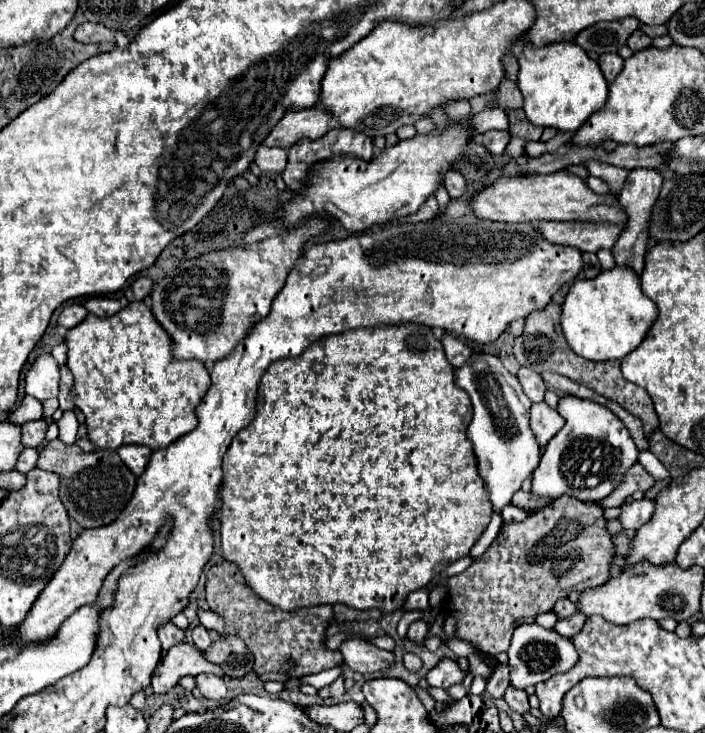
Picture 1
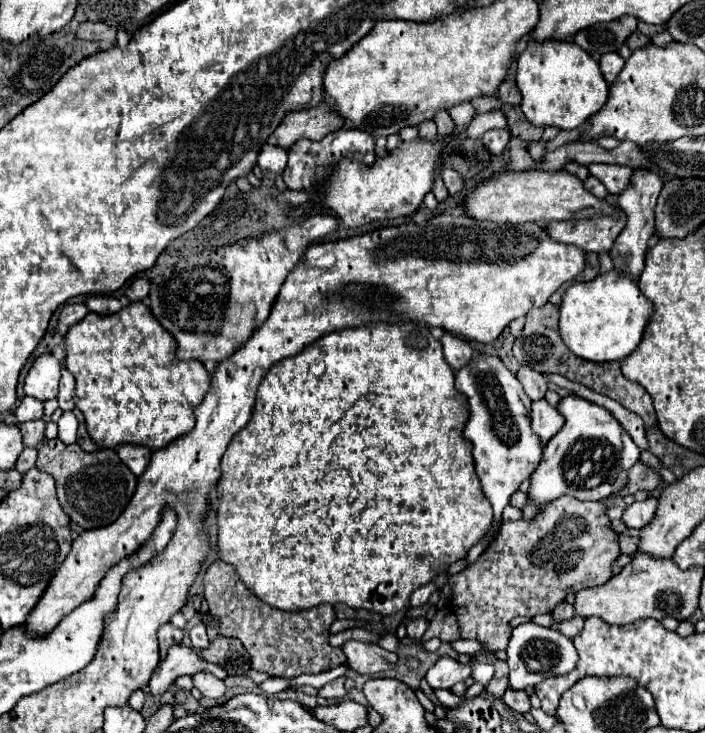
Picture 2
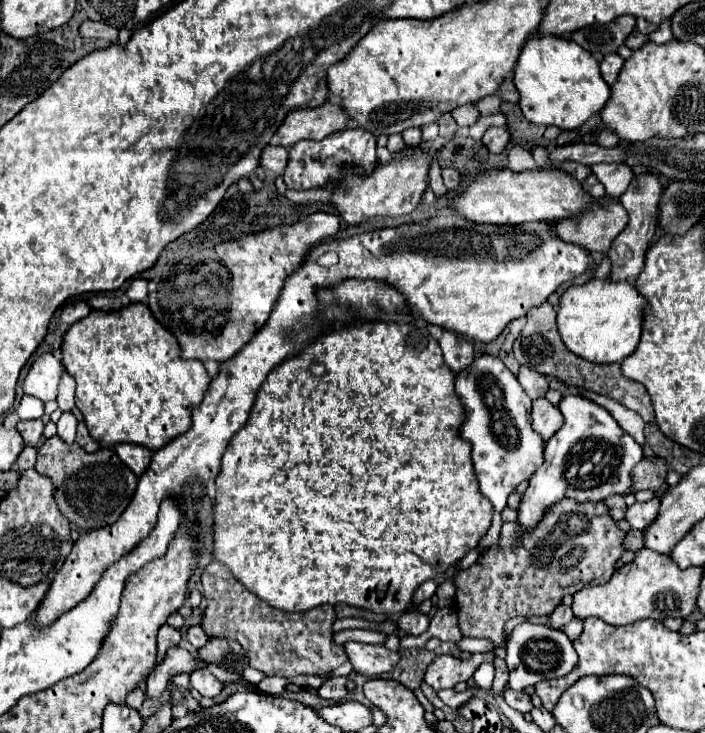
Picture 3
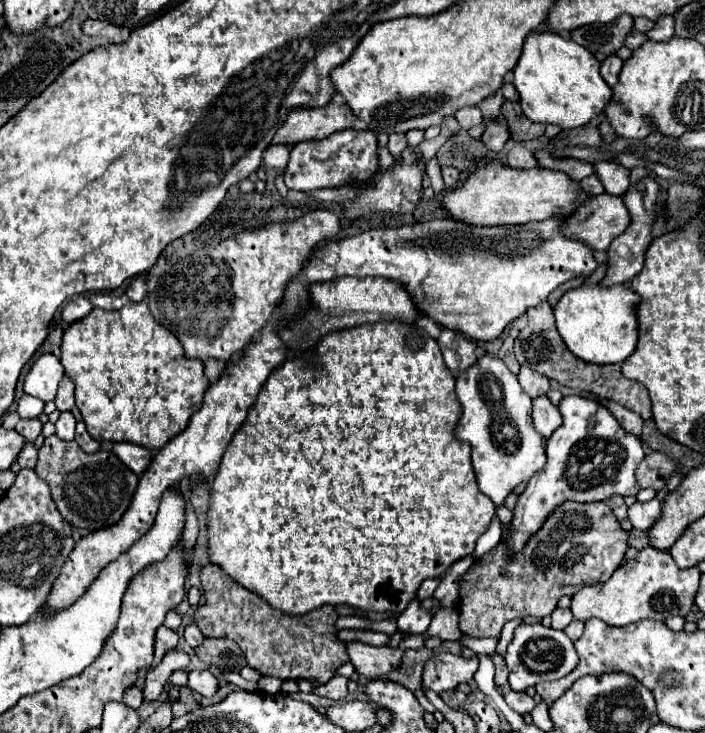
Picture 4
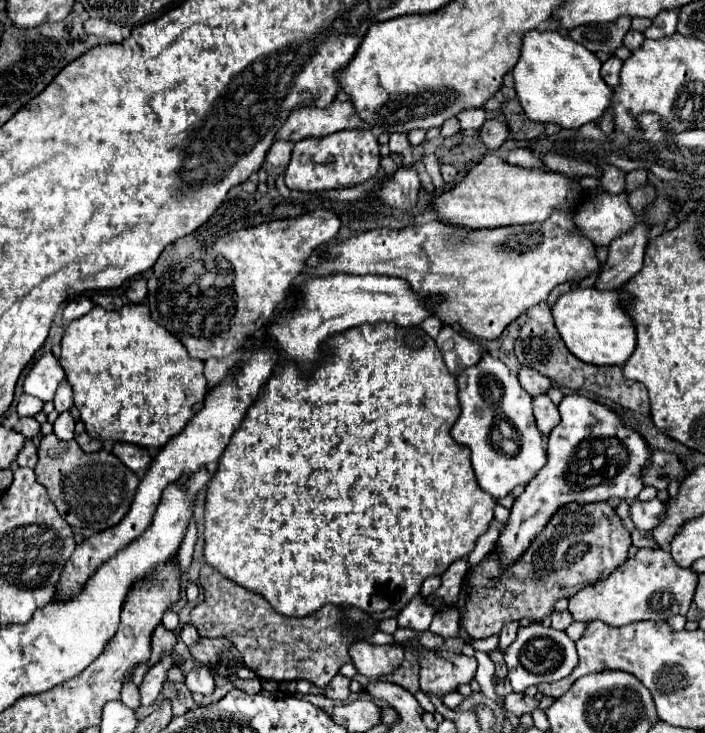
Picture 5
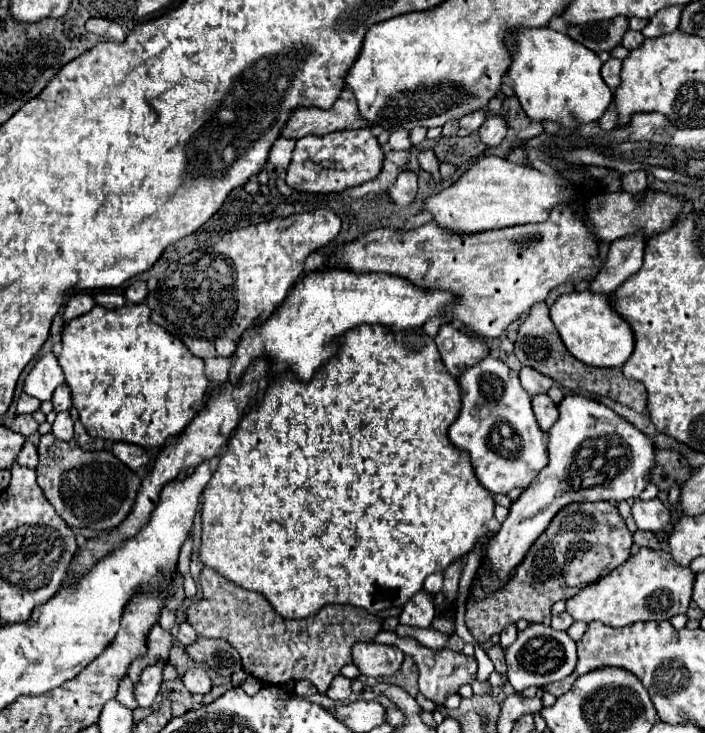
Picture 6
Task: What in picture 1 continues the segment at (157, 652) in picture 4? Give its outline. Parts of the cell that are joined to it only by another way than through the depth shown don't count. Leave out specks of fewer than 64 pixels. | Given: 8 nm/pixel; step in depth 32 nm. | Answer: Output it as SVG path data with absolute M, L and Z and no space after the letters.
M168 622L168 624L160 626L160 630L158 630L158 638L160 638L160 642L162 642L162 654L166 654L170 646L182 642L182 638L184 638L184 630L180 630L180 628L176 628L172 622Z

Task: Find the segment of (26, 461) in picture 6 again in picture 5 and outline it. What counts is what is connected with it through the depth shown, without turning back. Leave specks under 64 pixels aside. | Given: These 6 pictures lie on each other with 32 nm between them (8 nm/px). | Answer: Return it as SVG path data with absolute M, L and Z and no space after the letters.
M28 440L22 448L22 452L18 454L16 458L16 464L18 466L28 466L28 468L34 468L38 464L38 454L36 454L36 446Z

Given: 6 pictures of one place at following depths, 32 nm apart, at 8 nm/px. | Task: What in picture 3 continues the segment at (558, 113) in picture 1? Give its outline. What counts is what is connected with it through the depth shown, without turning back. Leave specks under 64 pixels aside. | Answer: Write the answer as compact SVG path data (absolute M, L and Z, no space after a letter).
M532 34L514 68L514 86L520 92L520 108L534 124L554 124L562 130L576 130L594 118L610 100L610 86L600 76L600 66L590 52L574 40L560 36Z

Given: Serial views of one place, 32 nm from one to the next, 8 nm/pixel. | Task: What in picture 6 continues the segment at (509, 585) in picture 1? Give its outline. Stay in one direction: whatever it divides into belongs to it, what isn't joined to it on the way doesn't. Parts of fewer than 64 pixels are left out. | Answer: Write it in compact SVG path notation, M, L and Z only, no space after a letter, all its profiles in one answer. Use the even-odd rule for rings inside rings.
M580 502L566 506L532 544L508 584L494 596L466 606L466 626L470 634L476 642L486 642L518 620L544 622L554 602L572 598L584 586L622 566L630 558L630 546L632 534L618 508L610 502ZM570 520L576 520L576 530Z

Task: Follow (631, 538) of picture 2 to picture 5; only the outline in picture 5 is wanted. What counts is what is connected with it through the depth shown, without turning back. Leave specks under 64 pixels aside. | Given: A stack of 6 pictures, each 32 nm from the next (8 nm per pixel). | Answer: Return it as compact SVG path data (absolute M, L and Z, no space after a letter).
M632 532L632 544L638 546L638 548L656 548L656 542L652 540L652 534L650 532Z

